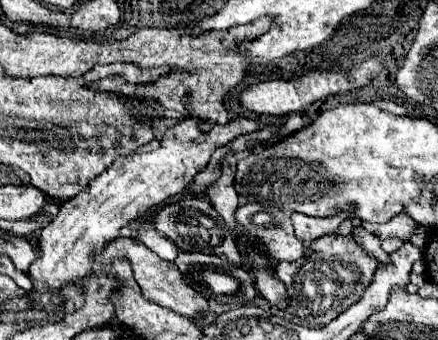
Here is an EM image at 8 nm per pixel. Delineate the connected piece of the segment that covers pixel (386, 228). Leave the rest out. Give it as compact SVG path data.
M395 215L391 217L387 223L369 223L369 221L363 221L361 223L363 229L379 235L381 239L389 239L389 237L399 237L399 239L409 239L409 235L415 235L417 231L417 225L415 221L409 217L409 215Z

